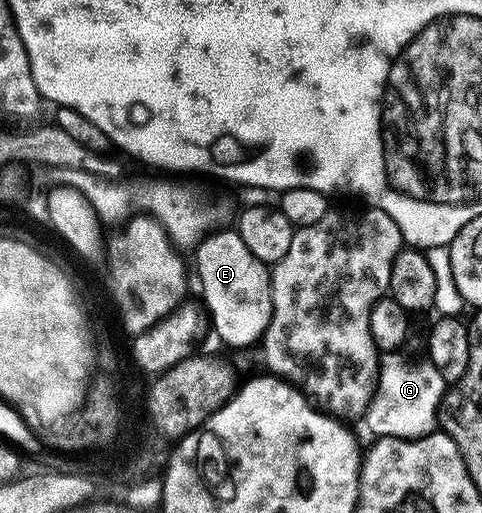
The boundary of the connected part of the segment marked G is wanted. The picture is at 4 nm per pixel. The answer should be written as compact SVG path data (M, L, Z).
M389 354L381 358L380 372L377 376L377 390L364 416L373 436L410 438L416 440L433 432L438 423L438 412L441 398L444 396L448 383L442 379L441 372L434 367L432 361L404 361L399 354Z

